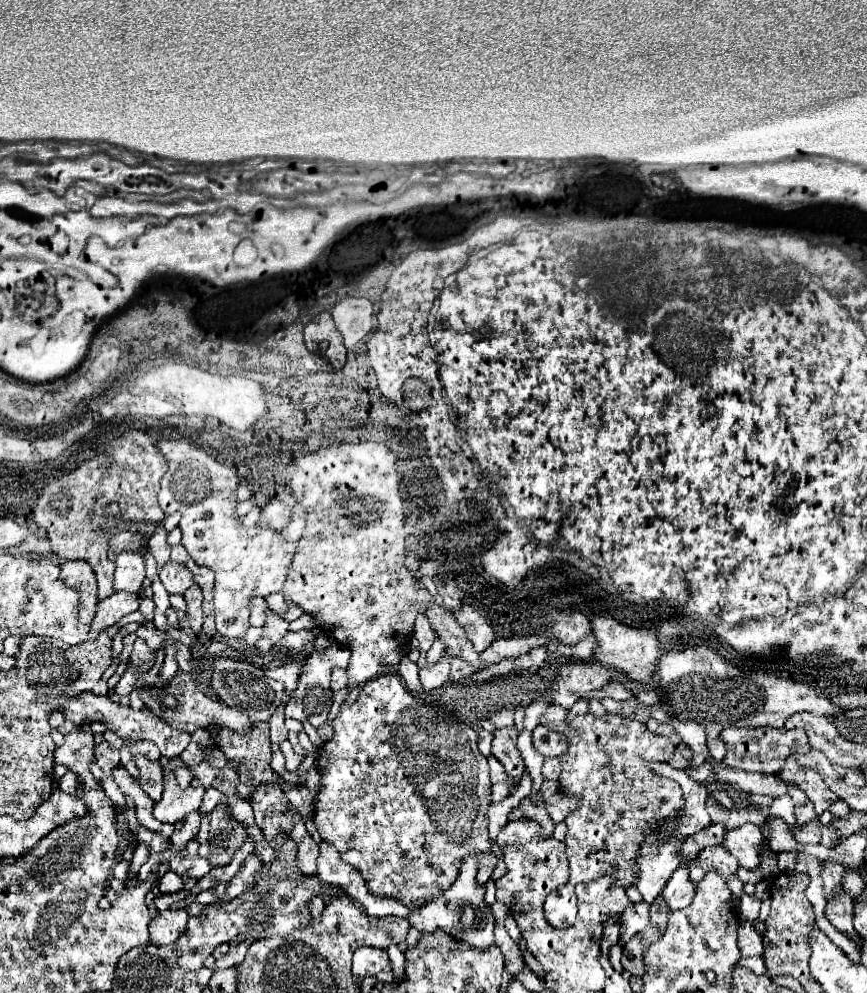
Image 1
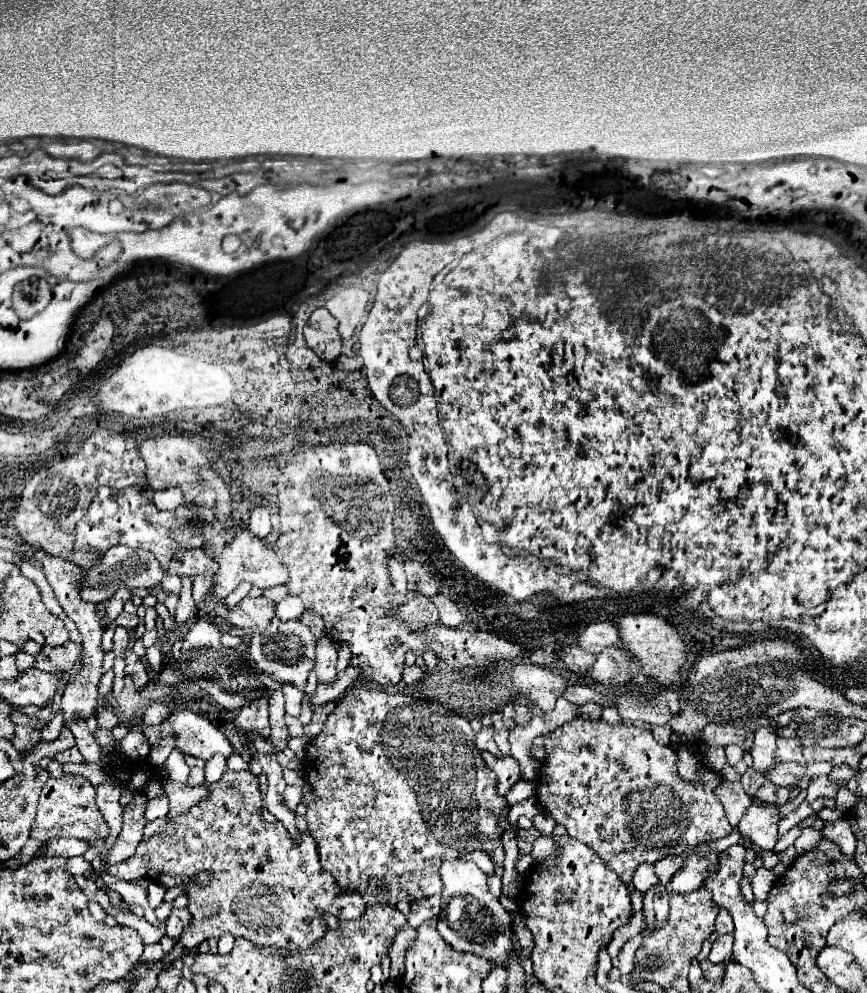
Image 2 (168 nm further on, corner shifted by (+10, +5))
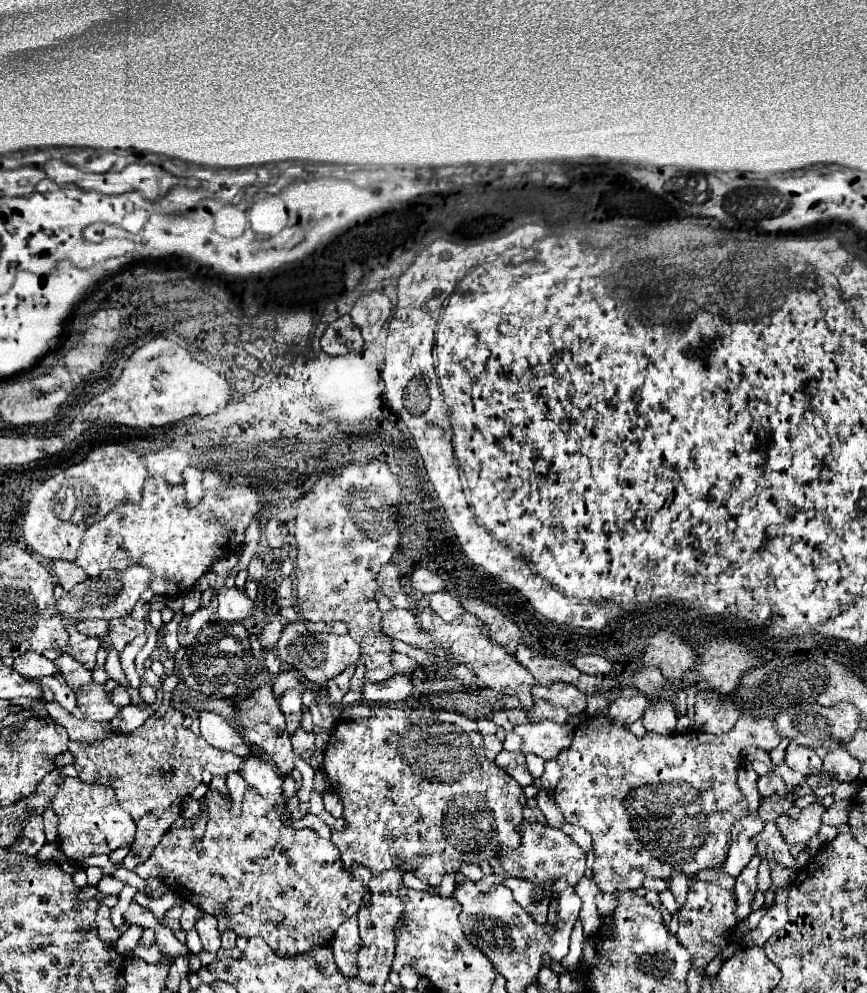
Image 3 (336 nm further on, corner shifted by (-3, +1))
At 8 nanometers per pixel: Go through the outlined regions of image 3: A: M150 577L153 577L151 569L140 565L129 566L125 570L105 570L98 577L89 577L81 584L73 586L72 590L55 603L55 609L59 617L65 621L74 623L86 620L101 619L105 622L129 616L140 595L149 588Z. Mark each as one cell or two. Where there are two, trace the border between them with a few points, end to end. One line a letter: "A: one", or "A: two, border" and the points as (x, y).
A: one

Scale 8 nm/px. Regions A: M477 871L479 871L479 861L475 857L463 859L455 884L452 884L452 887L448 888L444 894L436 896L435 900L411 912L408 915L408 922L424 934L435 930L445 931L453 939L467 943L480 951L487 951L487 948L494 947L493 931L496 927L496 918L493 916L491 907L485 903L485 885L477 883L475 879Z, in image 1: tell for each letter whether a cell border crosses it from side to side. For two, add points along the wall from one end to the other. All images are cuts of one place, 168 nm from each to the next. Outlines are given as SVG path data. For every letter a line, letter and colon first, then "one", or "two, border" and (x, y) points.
A: one

